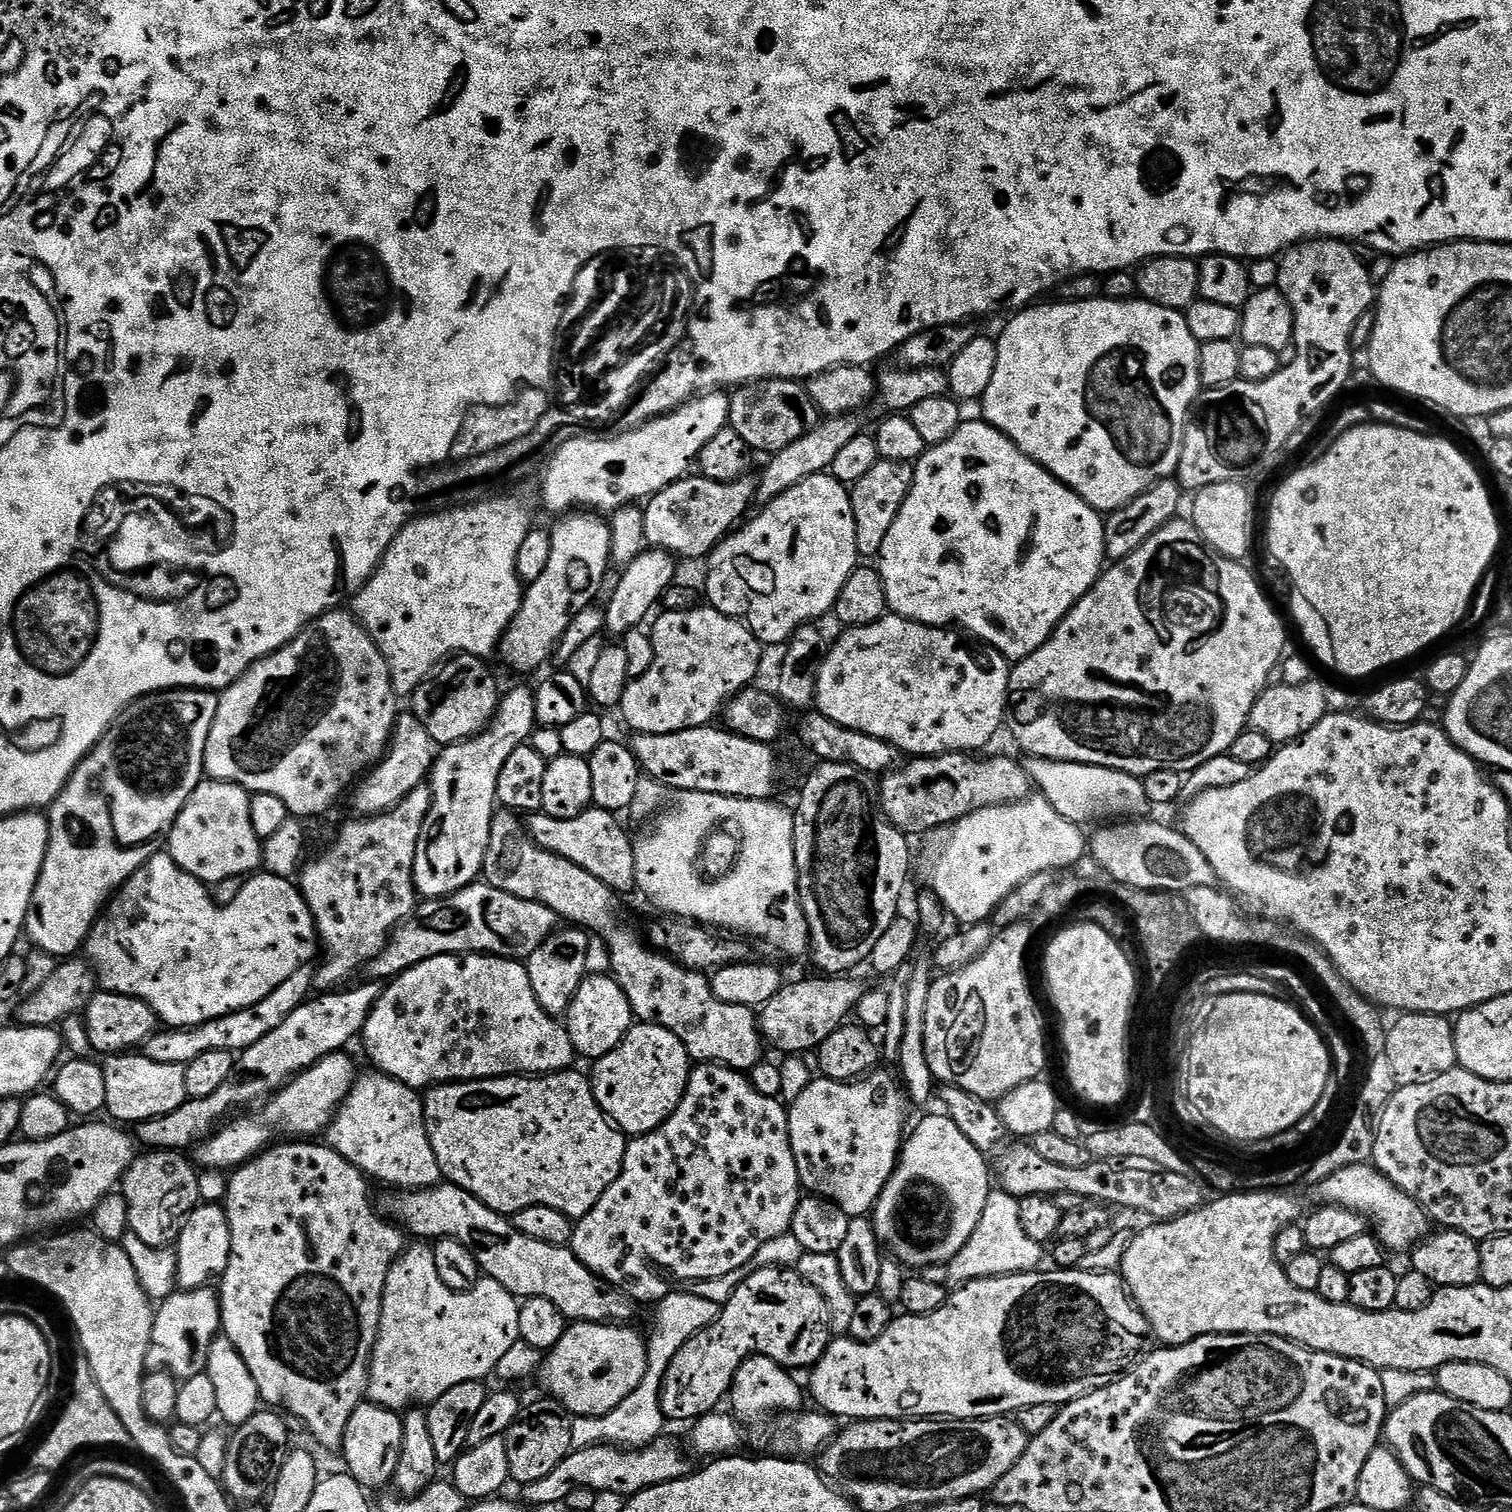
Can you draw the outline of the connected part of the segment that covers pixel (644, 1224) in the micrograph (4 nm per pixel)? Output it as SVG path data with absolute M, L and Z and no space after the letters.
M697 1063L688 1073L688 1085L682 1094L682 1102L678 1102L674 1114L670 1114L670 1118L666 1118L662 1126L629 1139L618 1178L614 1178L606 1194L598 1198L595 1206L580 1220L575 1221L570 1247L578 1262L582 1262L582 1266L589 1268L594 1275L601 1276L607 1284L621 1288L633 1302L652 1306L677 1286L684 1286L693 1281L720 1278L732 1270L737 1270L738 1267L745 1266L746 1262L750 1262L750 1258L762 1249L764 1243L778 1238L779 1235L788 1234L796 1220L796 1207L801 1202L802 1189L798 1178L798 1166L794 1162L794 1150L790 1146L788 1108L780 1105L780 1102L775 1096L758 1094L751 1079L735 1068L727 1068L724 1064L717 1063Z

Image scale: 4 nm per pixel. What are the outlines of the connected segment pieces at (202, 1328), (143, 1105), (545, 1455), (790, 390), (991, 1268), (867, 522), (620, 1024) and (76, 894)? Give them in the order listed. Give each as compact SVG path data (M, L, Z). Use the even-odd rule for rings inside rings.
M212 1286L176 1290L159 1301L152 1318L152 1341L148 1347L147 1367L172 1373L177 1381L201 1375L208 1348L221 1331L220 1298Z
M112 1054L105 1060L108 1061L103 1061L102 1067L106 1074L106 1112L113 1121L135 1126L142 1120L178 1110L188 1099L183 1064L159 1064L142 1054Z
M543 1399L536 1400L533 1404L525 1403L518 1418L503 1435L509 1477L513 1481L517 1480L517 1485L520 1486L538 1482L538 1478L546 1478L546 1474L550 1474L550 1470L554 1470L554 1466L558 1466L558 1462L562 1462L562 1458L573 1451L573 1417L558 1401Z
M756 380L752 384L739 385L730 396L728 427L734 429L742 437L742 442L746 442L746 446L750 446L756 454L760 452L771 454L778 450L786 450L790 442L798 442L798 438L814 430L821 419L822 414L814 406L807 387L798 380Z
M994 1188L988 1193L986 1207L975 1227L974 1234L967 1240L966 1246L947 1264L949 1270L948 1284L959 1287L976 1279L992 1276L1007 1276L1020 1272L1031 1272L1041 1267L1044 1246L1027 1238L1018 1218L1020 1201L1004 1189Z
M880 459L863 478L858 478L858 482L851 485L856 545L861 557L879 557L882 542L886 542L886 534L890 534L890 526L894 526L894 518L898 518L898 510L902 510L902 502L906 502L910 494L915 473L912 464Z
M611 974L585 976L566 1013L570 1042L574 1042L577 1057L584 1059L585 1056L588 1062L598 1061L617 1048L624 1041L625 1034L632 1029L633 1023L630 1002L616 977Z
M173 688L166 692L151 692L149 696L141 696L140 699L133 702L133 704L128 704L120 711L120 717L112 723L111 726L106 730L106 734L102 739L99 740L98 743L94 745L90 751L88 751L87 756L85 756L84 760L80 763L80 765L74 770L74 774L70 779L68 779L68 784L66 787L62 789L62 791L58 794L58 798L55 802L53 802L50 807L47 809L46 815L48 818L48 849L46 850L46 854L44 855L44 861L42 862L42 870L40 871L40 877L38 878L38 882L34 886L34 894L32 895L32 905L28 908L28 917L24 919L24 932L26 936L29 936L30 939L33 940L35 947L39 949L41 952L45 952L46 954L50 954L51 956L57 958L72 958L77 955L76 952L85 947L86 941L88 939L88 935L90 934L90 930L92 929L93 924L96 922L97 916L101 915L102 909L105 907L106 901L115 893L117 888L123 886L124 883L127 882L131 876L138 871L138 869L143 866L149 860L155 852L161 851L165 847L168 835L170 834L170 830L174 826L174 822L178 818L178 814L182 810L182 806L186 806L186 802L190 798L190 794L194 794L194 790L199 786L202 777L205 775L204 770L204 751L206 750L206 742L210 738L210 726L214 722L214 714L218 714L218 702L220 701L219 695L215 692L205 692L203 688Z

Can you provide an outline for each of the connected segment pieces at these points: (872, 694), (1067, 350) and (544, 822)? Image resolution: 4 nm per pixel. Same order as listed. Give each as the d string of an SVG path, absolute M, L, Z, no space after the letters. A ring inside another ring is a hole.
M885 614L878 622L841 633L823 653L814 701L822 715L838 722L838 726L882 738L915 758L941 756L943 752L975 753L975 748L986 747L1005 723L1010 661L998 650L980 642L968 645L965 637L951 627L926 626L895 614Z
M1097 298L1086 301L1066 300L1056 304L1036 302L1025 306L1015 313L1016 317L1001 330L996 340L998 350L998 366L994 366L994 378L982 401L984 423L994 426L1022 454L1026 454L1034 462L1038 462L1054 478L1058 478L1070 490L1079 496L1092 508L1101 514L1107 514L1126 506L1138 494L1147 488L1153 488L1159 480L1175 477L1178 458L1182 458L1182 442L1190 423L1188 415L1192 412L1192 403L1198 400L1202 389L1200 375L1198 374L1198 358L1200 357L1200 344L1190 334L1190 326L1186 326L1183 311L1166 306L1151 304L1143 298L1131 300L1110 300Z
M589 806L582 814L578 814L578 818L554 818L543 814L529 815L526 827L535 844L582 866L582 870L586 870L590 874L594 874L594 878L606 882L606 886L610 886L613 892L623 894L623 892L633 891L636 888L636 875L634 874L634 840L631 835L628 837L627 830L620 825L620 819L621 817L615 812L607 812L605 808Z

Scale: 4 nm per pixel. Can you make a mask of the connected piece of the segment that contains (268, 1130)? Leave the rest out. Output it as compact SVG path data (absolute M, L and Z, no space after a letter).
M347 1051L330 1053L326 1058L319 1060L313 1068L307 1068L305 1072L292 1077L263 1105L265 1108L261 1112L249 1111L247 1114L237 1115L232 1118L237 1120L229 1119L220 1126L225 1128L217 1127L211 1135L195 1145L195 1163L204 1170L235 1170L246 1161L259 1156L277 1138L319 1137L316 1135L319 1132L321 1135L332 1123L336 1109L343 1104L356 1082L358 1069L352 1065L348 1055Z

